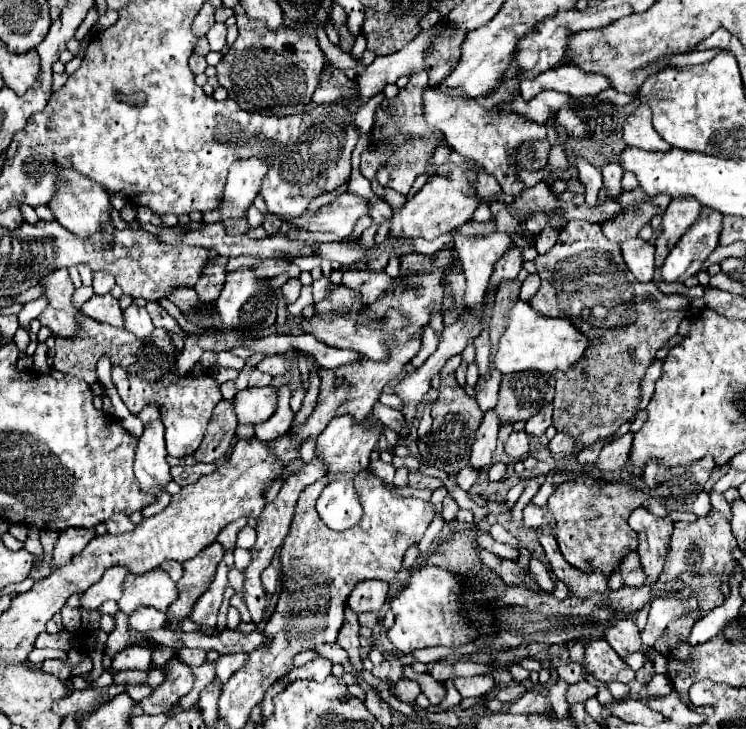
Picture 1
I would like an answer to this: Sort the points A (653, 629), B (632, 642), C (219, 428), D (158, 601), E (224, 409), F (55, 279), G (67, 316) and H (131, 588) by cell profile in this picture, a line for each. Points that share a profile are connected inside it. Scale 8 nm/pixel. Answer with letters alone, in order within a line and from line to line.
A
B
C E
D H
F G

